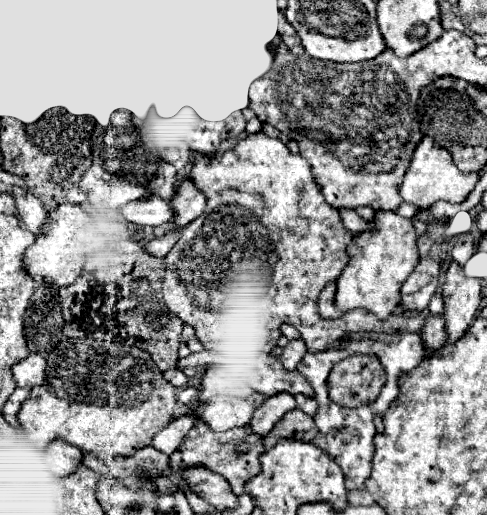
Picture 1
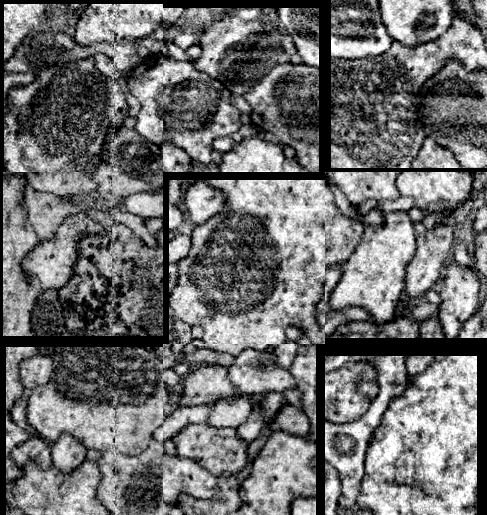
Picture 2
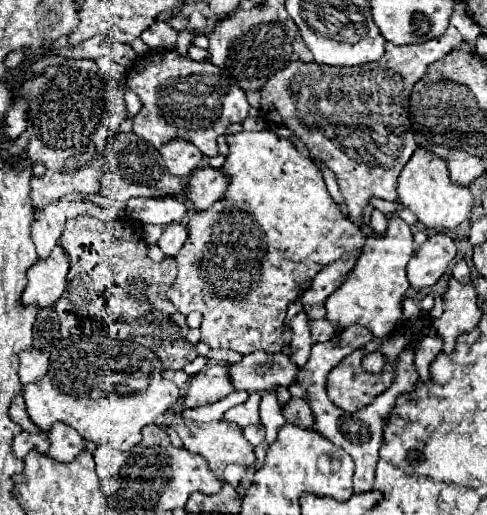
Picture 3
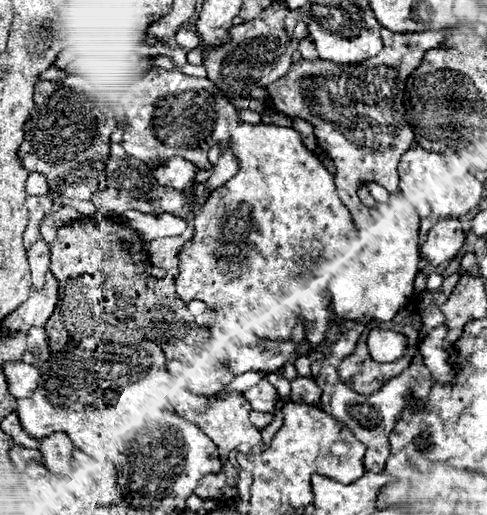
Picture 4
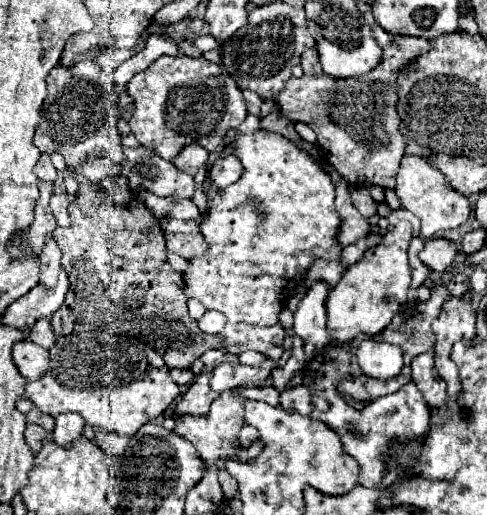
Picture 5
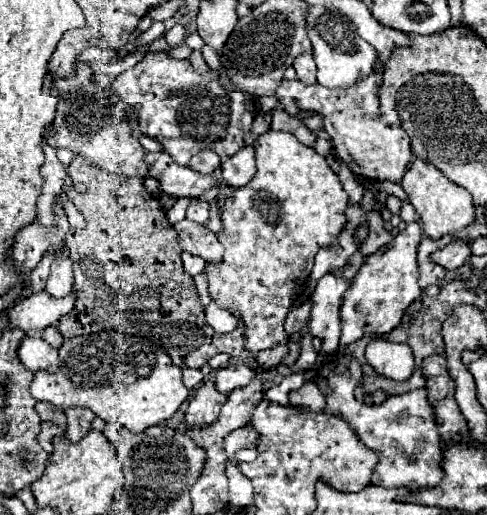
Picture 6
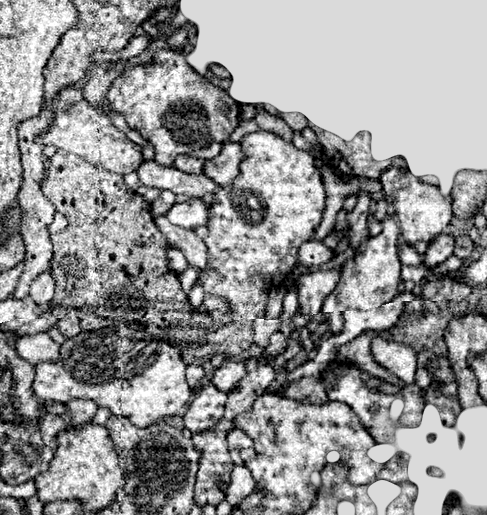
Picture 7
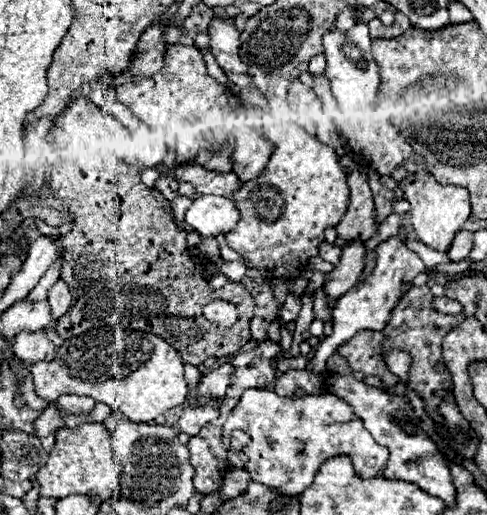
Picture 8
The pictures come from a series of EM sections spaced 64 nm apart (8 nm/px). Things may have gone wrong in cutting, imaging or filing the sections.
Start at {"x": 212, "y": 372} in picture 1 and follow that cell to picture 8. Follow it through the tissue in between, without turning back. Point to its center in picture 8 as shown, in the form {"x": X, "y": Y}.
{"x": 192, "y": 421}

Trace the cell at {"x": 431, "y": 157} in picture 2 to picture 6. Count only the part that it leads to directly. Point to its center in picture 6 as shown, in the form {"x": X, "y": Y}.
{"x": 445, "y": 208}

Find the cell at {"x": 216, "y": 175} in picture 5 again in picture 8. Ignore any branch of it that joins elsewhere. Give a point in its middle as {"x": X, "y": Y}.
{"x": 252, "y": 153}

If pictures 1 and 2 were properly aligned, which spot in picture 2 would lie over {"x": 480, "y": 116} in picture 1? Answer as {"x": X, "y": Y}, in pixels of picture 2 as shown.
{"x": 486, "y": 111}

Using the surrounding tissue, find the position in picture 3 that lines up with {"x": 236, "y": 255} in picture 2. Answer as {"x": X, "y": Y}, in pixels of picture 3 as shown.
{"x": 230, "y": 248}

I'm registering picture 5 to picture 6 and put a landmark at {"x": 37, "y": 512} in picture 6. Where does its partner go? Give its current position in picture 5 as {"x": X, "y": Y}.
{"x": 28, "y": 511}

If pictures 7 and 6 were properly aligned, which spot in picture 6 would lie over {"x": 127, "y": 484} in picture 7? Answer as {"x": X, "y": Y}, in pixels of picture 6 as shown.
{"x": 125, "y": 486}

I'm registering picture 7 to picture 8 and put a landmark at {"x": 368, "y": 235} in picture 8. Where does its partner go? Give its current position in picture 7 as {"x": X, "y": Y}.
{"x": 351, "y": 236}

